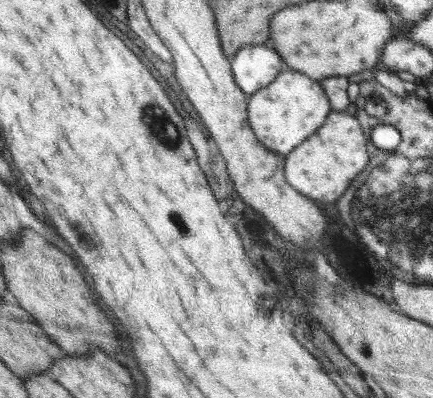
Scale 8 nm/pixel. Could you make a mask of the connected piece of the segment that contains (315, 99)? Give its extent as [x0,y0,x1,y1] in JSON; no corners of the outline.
[247,68,331,156]

